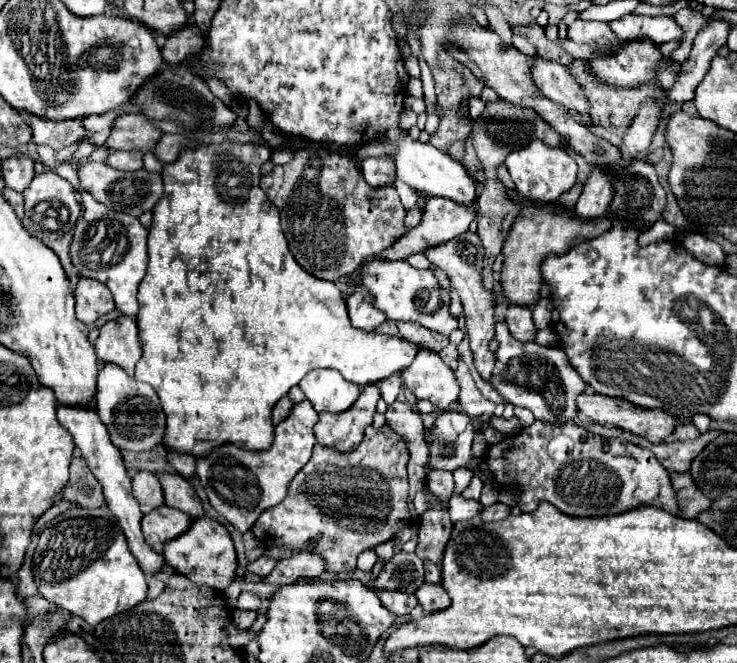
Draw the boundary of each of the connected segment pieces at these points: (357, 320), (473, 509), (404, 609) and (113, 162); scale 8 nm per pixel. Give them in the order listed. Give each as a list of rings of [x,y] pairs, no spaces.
[[[357,286],[347,296],[347,310],[349,310],[349,318],[355,324],[355,328],[361,328],[361,330],[371,332],[381,322],[385,322],[385,314],[375,306],[375,298],[363,286]]]
[[[451,498],[449,502],[449,516],[451,522],[461,522],[469,520],[479,512],[479,502],[475,500],[465,500],[465,498]]]
[[[377,592],[383,606],[393,612],[395,616],[411,614],[411,610],[417,606],[417,598],[407,592]]]
[[[111,152],[107,164],[117,170],[135,172],[143,168],[143,154],[141,152]]]

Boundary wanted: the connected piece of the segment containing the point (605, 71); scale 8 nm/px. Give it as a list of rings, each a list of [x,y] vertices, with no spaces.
[[[633,40],[617,48],[613,54],[589,62],[591,72],[615,86],[651,84],[657,86],[655,66],[661,62],[661,52],[651,40]]]

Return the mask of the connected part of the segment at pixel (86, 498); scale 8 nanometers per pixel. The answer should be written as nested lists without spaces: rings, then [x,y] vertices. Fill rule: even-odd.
[[[79,456],[71,462],[71,480],[63,490],[63,498],[83,508],[99,508],[105,502],[99,482],[95,480],[95,476],[91,476],[91,470],[87,468],[87,464],[83,464],[83,460],[79,460]]]

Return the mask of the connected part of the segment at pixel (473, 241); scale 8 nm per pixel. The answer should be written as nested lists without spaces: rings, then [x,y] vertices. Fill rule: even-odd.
[[[465,232],[459,236],[459,240],[451,240],[451,244],[443,244],[443,248],[431,248],[425,256],[429,258],[431,264],[447,272],[447,278],[451,280],[451,286],[459,292],[461,304],[463,304],[463,314],[467,320],[467,338],[471,342],[471,352],[475,360],[475,368],[481,374],[485,382],[491,380],[491,372],[495,366],[495,352],[489,350],[489,342],[495,336],[495,294],[487,292],[481,286],[481,270],[483,270],[483,246],[479,244],[479,236],[473,232]]]

